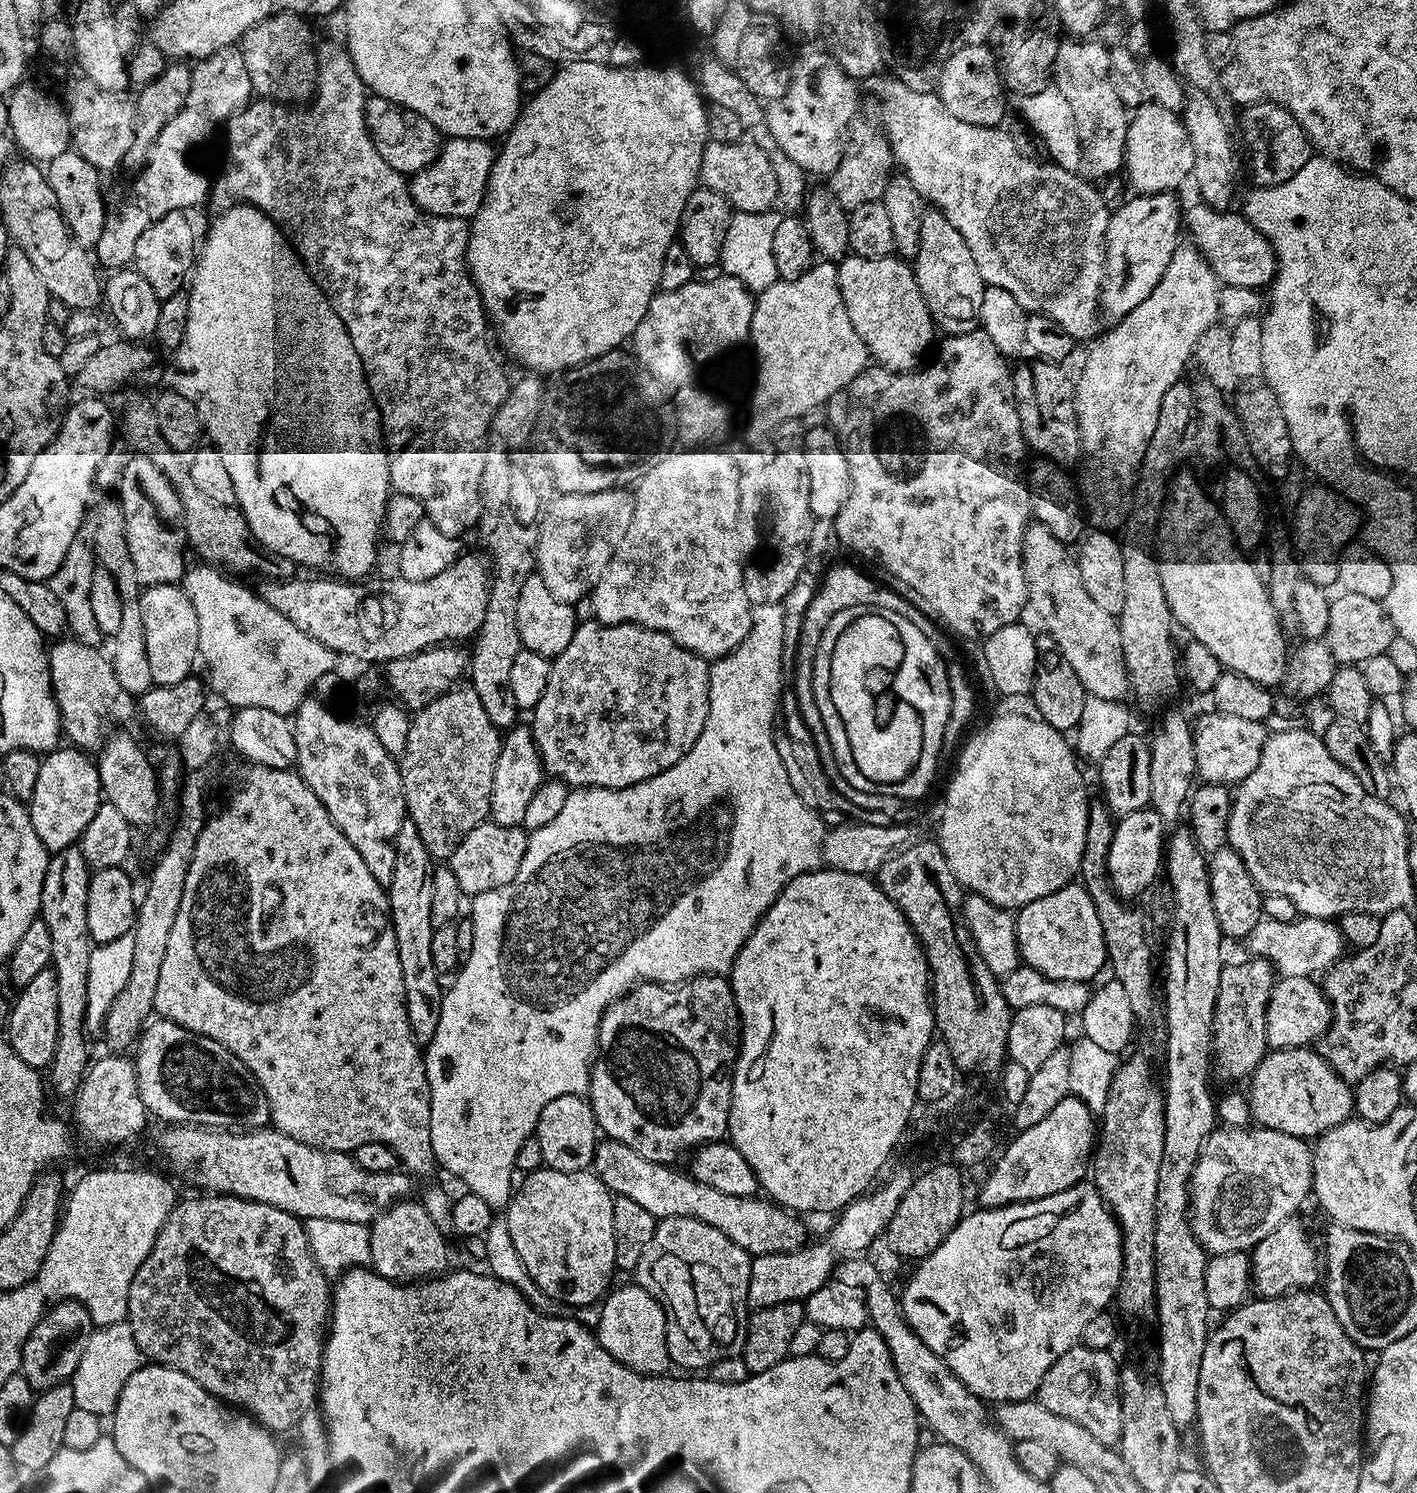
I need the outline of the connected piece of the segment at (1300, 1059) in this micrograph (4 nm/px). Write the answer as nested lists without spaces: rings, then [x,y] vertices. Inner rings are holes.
[[[1278,1048],[1270,1050],[1258,1062],[1246,1084],[1248,1110],[1259,1127],[1273,1128],[1282,1134],[1315,1138],[1338,1126],[1353,1115],[1353,1085],[1347,1084],[1333,1068],[1320,1057],[1319,1051],[1307,1048]]]

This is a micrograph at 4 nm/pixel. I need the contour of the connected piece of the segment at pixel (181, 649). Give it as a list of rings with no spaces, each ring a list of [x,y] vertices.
[[[153,584],[145,587],[140,594],[142,627],[146,633],[146,655],[150,662],[150,674],[153,685],[177,684],[193,675],[192,668],[198,664],[200,656],[200,613],[195,599],[183,592],[180,584]]]

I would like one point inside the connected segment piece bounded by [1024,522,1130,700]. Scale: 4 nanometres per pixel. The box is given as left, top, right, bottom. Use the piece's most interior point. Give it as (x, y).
(1090, 639)

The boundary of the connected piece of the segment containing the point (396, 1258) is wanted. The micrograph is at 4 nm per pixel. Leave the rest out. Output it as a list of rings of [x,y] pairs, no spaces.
[[[405,1198],[397,1204],[391,1204],[381,1216],[372,1221],[368,1233],[370,1234],[370,1264],[375,1271],[388,1280],[397,1282],[419,1282],[449,1271],[448,1244],[444,1235],[438,1232],[433,1219],[423,1209],[419,1199]]]

